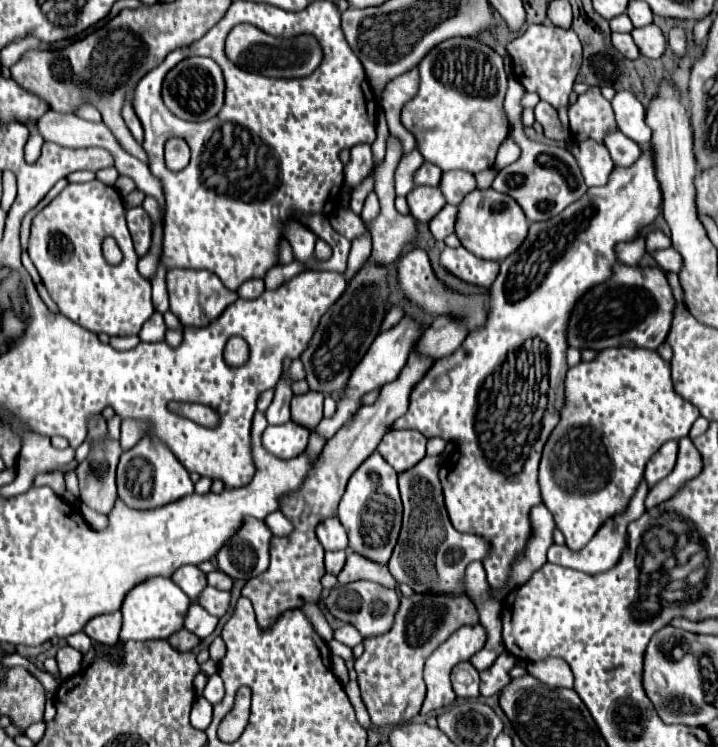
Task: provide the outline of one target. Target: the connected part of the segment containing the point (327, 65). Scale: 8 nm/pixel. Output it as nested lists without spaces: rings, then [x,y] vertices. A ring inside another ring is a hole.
[[[234,1],[230,5],[230,9],[226,11],[226,15],[220,19],[220,23],[216,27],[212,27],[200,41],[188,45],[188,47],[182,47],[182,49],[176,49],[172,51],[164,63],[160,63],[156,69],[152,69],[148,75],[142,77],[142,81],[138,83],[138,87],[134,89],[134,95],[132,95],[132,107],[134,107],[134,113],[138,115],[142,127],[144,127],[144,149],[150,157],[150,167],[156,167],[156,177],[162,179],[164,183],[164,193],[166,193],[166,215],[164,215],[164,263],[168,263],[168,269],[174,269],[174,267],[190,267],[190,269],[208,269],[212,273],[216,273],[220,277],[220,281],[228,287],[228,289],[238,289],[242,285],[242,281],[248,281],[248,279],[254,279],[254,277],[264,277],[266,271],[270,267],[274,267],[278,263],[278,257],[262,257],[262,252],[271,252],[271,250],[278,249],[278,241],[282,239],[282,223],[294,215],[294,213],[332,213],[338,205],[338,196],[340,194],[341,188],[344,181],[344,164],[338,157],[338,153],[344,149],[344,147],[354,147],[358,143],[372,143],[376,139],[376,113],[378,109],[378,103],[376,101],[376,96],[369,85],[366,78],[364,69],[360,67],[360,61],[358,57],[354,55],[354,51],[350,49],[348,41],[344,39],[344,33],[342,33],[342,27],[340,27],[340,13],[336,9],[336,5],[332,1],[314,1],[310,3],[304,11],[298,11],[298,13],[290,13],[290,11],[284,11],[284,9],[278,9],[274,5],[266,5],[266,3],[254,3],[254,1]],[[238,23],[250,23],[258,29],[262,29],[264,33],[268,35],[274,35],[274,37],[298,37],[298,35],[312,35],[320,47],[322,47],[322,53],[324,53],[324,59],[320,63],[320,67],[304,77],[304,79],[274,79],[274,77],[262,77],[262,75],[256,75],[256,73],[242,73],[234,63],[230,63],[224,55],[224,39],[226,35],[230,33],[230,29]],[[192,55],[202,55],[202,57],[210,57],[214,59],[216,63],[220,63],[222,67],[222,73],[224,73],[225,79],[225,101],[222,111],[214,117],[214,119],[208,119],[208,121],[200,121],[200,123],[194,123],[194,121],[184,121],[180,117],[176,117],[162,101],[162,81],[166,77],[166,73],[176,67],[182,59],[186,57],[192,57]],[[260,99],[268,101],[268,111],[260,111]],[[170,135],[178,135],[178,137],[184,137],[192,149],[192,159],[188,163],[186,169],[182,171],[170,171],[164,163],[164,143],[166,143],[166,137]]]

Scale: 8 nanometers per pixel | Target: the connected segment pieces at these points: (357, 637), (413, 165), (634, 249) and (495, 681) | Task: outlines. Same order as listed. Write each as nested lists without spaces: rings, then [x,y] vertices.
[[[344,625],[344,627],[336,629],[336,631],[334,631],[334,637],[336,637],[340,643],[348,645],[348,647],[356,647],[358,643],[362,643],[362,641],[364,641],[364,639],[362,639],[362,635],[358,633],[358,629],[356,629],[356,627],[352,627],[352,625]]]
[[[414,149],[410,155],[404,155],[396,169],[396,193],[408,195],[414,189],[414,173],[424,163],[424,157],[418,149]]]
[[[636,239],[636,243],[630,243],[626,249],[622,247],[620,249],[620,261],[624,263],[624,265],[640,265],[640,259],[642,259],[642,255],[646,253],[646,249],[644,249],[644,239]]]
[[[504,651],[492,667],[488,667],[486,671],[480,673],[480,693],[484,697],[490,697],[498,691],[502,691],[508,683],[510,683],[510,669],[516,665],[516,657],[510,655],[508,651]]]

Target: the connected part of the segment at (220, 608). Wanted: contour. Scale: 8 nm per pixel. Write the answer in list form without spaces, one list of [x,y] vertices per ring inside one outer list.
[[[206,587],[200,593],[198,603],[208,613],[212,613],[214,617],[222,617],[228,611],[228,607],[230,607],[230,591],[220,591],[220,589],[214,589],[214,587]]]

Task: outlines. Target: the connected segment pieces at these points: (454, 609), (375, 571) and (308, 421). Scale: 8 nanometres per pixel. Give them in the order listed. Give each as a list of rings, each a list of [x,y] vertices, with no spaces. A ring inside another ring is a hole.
[[[414,593],[400,599],[394,629],[380,639],[366,639],[364,653],[356,659],[358,683],[362,701],[376,727],[402,725],[420,713],[426,697],[426,683],[422,679],[426,659],[460,627],[478,625],[478,611],[468,595],[438,595]]]
[[[348,551],[348,559],[346,559],[344,569],[338,575],[338,581],[344,585],[344,583],[358,581],[358,579],[370,579],[370,581],[376,581],[384,587],[396,585],[396,579],[390,575],[388,565],[380,565],[376,561],[370,561],[368,557],[364,557],[360,553]]]
[[[306,381],[294,383],[292,389],[296,395],[292,399],[292,421],[304,425],[306,429],[314,431],[322,421],[322,401],[324,395],[316,395],[316,391],[308,391]],[[306,393],[306,395],[304,395]]]

